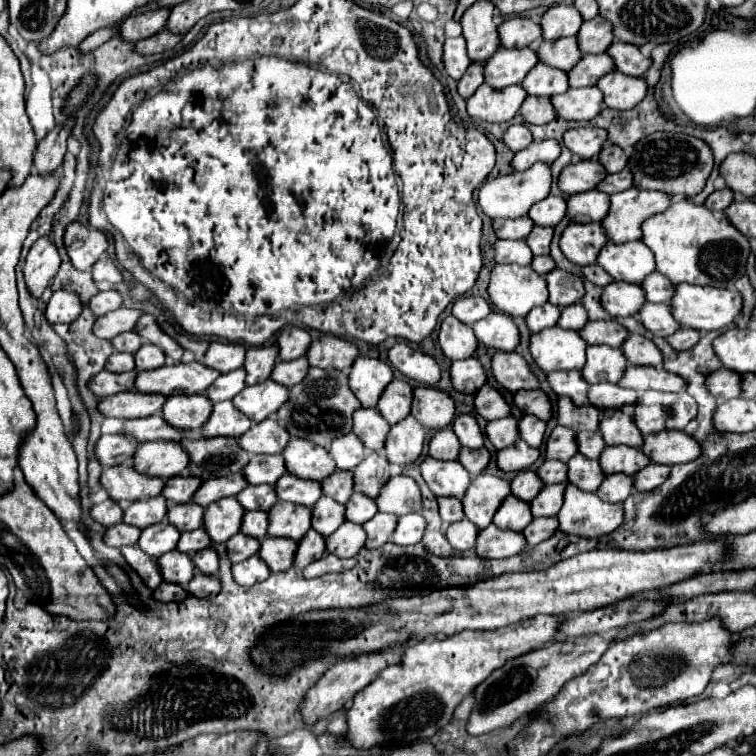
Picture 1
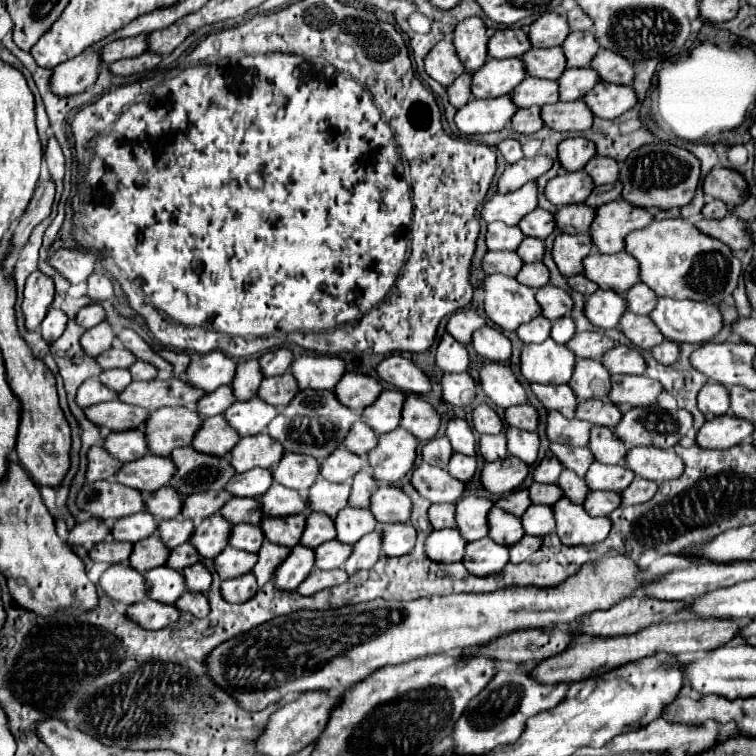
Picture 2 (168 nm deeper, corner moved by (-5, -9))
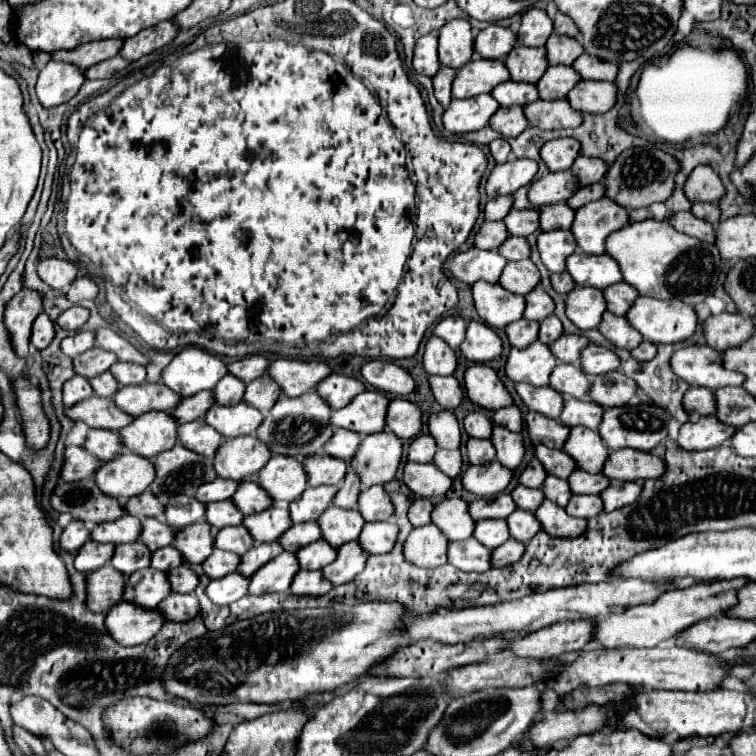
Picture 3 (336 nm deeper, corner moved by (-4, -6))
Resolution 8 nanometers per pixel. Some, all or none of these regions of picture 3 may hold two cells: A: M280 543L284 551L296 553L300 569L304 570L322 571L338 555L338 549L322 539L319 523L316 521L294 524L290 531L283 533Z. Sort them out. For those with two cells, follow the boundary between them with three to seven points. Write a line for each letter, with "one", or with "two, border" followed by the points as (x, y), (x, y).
A: two, border (321, 539), (308, 543), (295, 552)

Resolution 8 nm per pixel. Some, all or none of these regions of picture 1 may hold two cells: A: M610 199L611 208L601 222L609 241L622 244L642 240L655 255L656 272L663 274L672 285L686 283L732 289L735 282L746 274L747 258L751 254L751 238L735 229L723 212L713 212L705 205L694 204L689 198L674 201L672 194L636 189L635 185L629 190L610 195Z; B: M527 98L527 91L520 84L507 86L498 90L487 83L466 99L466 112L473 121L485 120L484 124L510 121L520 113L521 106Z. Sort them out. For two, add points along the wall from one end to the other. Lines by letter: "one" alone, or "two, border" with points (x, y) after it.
A: two, border (673, 200), (663, 211), (654, 213), (640, 226), (642, 239)
B: one

